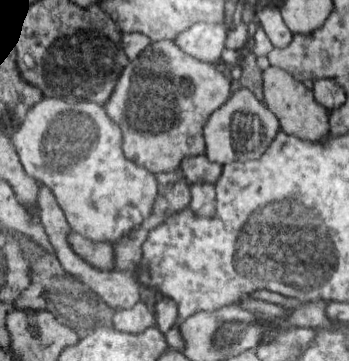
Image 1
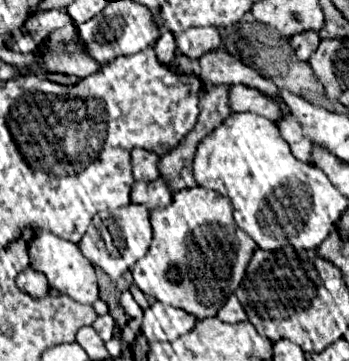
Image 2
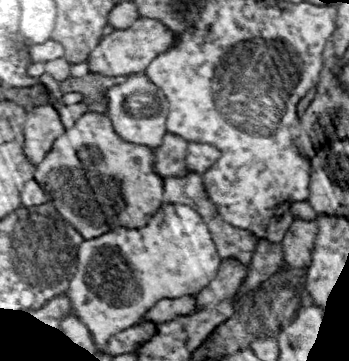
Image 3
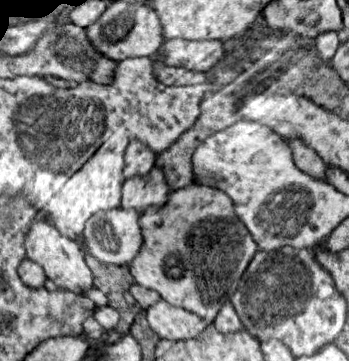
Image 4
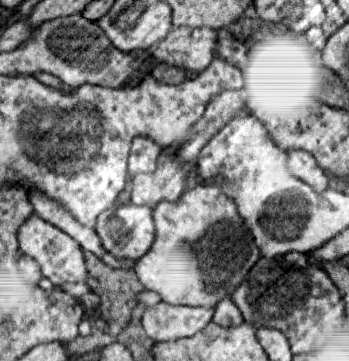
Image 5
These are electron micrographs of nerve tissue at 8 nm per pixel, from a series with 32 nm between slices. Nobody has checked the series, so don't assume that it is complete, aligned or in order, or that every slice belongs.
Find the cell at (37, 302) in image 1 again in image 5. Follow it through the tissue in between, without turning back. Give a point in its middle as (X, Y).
(317, 39)

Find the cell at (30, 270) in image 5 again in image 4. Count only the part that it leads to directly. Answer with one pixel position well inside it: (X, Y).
(33, 276)

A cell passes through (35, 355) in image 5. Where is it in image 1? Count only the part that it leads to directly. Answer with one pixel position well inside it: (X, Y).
(302, 14)

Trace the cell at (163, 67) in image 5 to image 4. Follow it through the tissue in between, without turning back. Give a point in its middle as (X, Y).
(170, 76)

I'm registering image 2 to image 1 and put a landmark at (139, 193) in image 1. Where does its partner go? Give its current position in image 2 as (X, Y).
(209, 164)

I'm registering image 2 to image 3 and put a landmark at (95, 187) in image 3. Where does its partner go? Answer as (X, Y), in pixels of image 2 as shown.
(205, 254)

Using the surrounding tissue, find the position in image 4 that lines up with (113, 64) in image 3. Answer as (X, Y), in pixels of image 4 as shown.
(80, 271)

